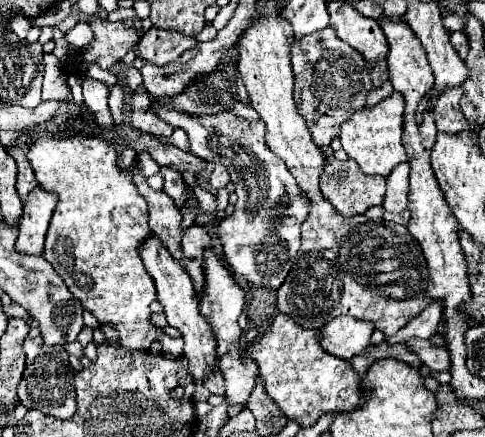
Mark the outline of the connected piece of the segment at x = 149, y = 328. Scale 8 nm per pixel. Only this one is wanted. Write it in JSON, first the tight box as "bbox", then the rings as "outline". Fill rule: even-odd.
{"bbox":[28,134,182,356],"outline":[[[44,134],[38,136],[28,150],[28,162],[36,174],[38,186],[46,192],[58,194],[58,204],[50,220],[46,234],[44,258],[52,268],[62,276],[68,290],[78,298],[84,310],[92,312],[100,324],[112,324],[118,330],[118,340],[130,350],[148,350],[154,340],[162,344],[166,356],[180,356],[182,342],[180,338],[170,338],[162,330],[150,324],[148,306],[156,300],[156,288],[142,266],[138,246],[150,234],[148,226],[148,206],[144,198],[134,190],[128,174],[122,174],[116,166],[118,152],[116,146],[94,136],[64,136],[64,134]]]}

